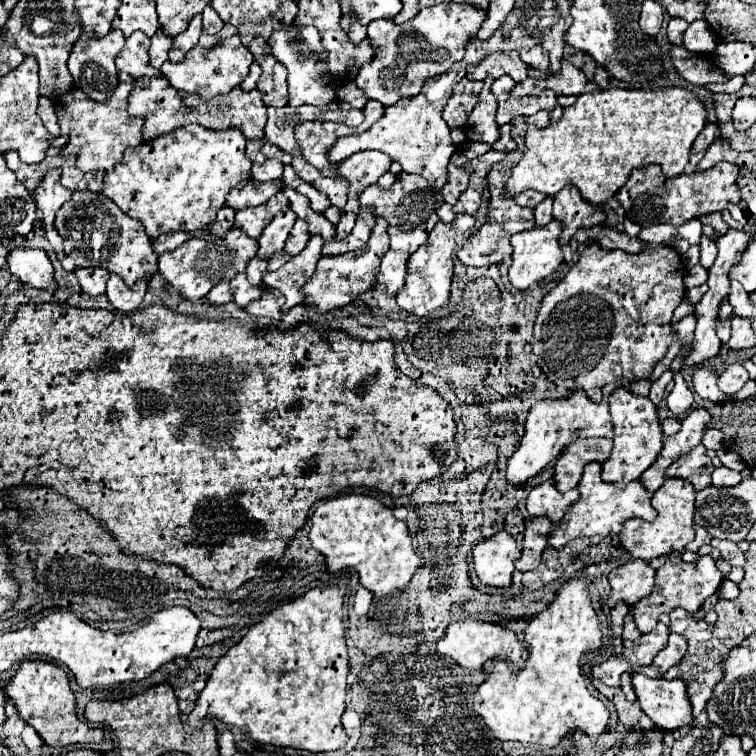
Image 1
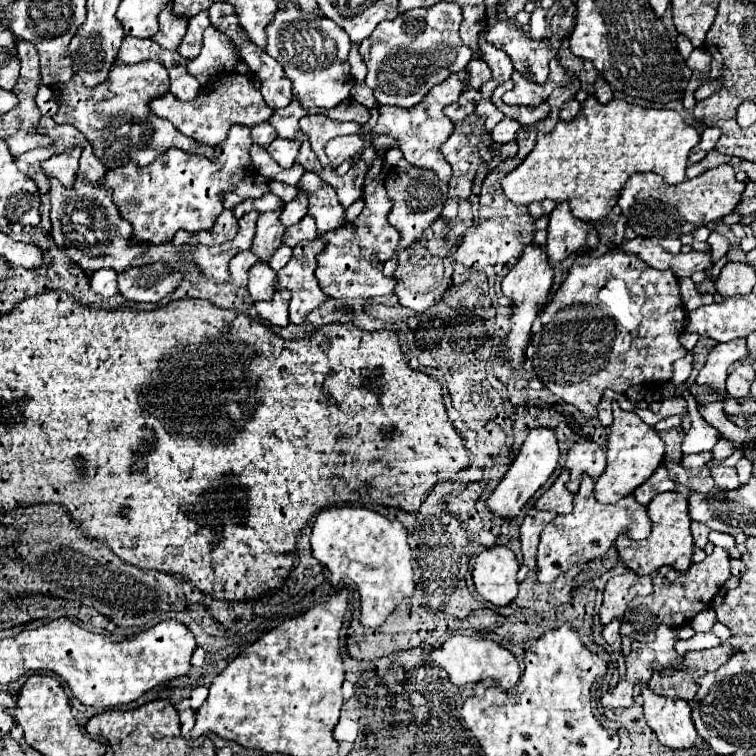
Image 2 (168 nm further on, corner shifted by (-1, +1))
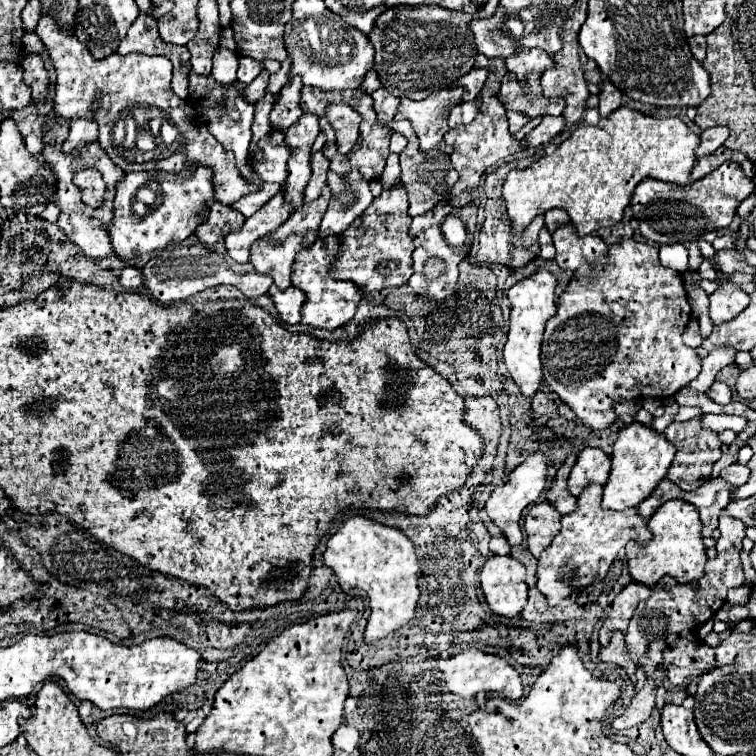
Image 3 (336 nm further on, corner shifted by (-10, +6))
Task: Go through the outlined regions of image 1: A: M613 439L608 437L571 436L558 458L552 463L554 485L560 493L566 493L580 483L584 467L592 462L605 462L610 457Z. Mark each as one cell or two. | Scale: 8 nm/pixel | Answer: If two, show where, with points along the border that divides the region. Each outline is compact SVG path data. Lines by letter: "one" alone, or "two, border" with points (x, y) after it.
A: one

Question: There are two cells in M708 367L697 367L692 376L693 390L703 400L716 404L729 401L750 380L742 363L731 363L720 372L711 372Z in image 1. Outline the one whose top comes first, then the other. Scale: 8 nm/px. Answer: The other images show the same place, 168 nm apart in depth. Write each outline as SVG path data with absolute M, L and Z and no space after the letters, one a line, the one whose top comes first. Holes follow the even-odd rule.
M731 363L725 369L720 370L718 376L718 388L729 397L733 397L750 380L750 376L742 363Z
M703 365L702 367L697 367L693 373L692 384L695 393L700 396L703 400L709 400L719 404L721 402L726 402L731 399L731 397L724 394L720 388L718 388L718 376L719 371L711 372L707 370L709 366Z

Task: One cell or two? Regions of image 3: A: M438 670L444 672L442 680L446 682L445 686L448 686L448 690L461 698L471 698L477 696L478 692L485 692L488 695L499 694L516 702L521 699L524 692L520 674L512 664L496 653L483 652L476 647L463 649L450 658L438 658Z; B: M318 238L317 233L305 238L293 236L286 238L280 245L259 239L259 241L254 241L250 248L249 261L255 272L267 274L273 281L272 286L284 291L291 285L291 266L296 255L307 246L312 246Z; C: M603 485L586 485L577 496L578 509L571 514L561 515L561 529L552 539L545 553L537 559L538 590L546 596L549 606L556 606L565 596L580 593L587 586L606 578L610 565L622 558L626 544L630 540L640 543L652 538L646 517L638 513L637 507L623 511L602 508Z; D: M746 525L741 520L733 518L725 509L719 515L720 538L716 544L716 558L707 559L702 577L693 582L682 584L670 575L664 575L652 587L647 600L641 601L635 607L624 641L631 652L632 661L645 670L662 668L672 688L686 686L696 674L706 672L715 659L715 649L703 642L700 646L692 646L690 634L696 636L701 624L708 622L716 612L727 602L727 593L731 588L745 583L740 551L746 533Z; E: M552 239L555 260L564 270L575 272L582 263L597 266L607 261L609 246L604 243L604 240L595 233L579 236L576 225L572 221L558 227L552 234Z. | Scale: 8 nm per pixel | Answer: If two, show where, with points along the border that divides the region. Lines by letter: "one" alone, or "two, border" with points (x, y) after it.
A: one
B: one
C: one
D: one
E: one

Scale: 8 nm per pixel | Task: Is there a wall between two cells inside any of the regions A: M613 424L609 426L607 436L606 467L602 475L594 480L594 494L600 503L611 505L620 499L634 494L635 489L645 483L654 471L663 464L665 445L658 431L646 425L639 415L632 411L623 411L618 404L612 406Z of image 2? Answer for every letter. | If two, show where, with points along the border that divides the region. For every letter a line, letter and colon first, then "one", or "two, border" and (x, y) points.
A: one

